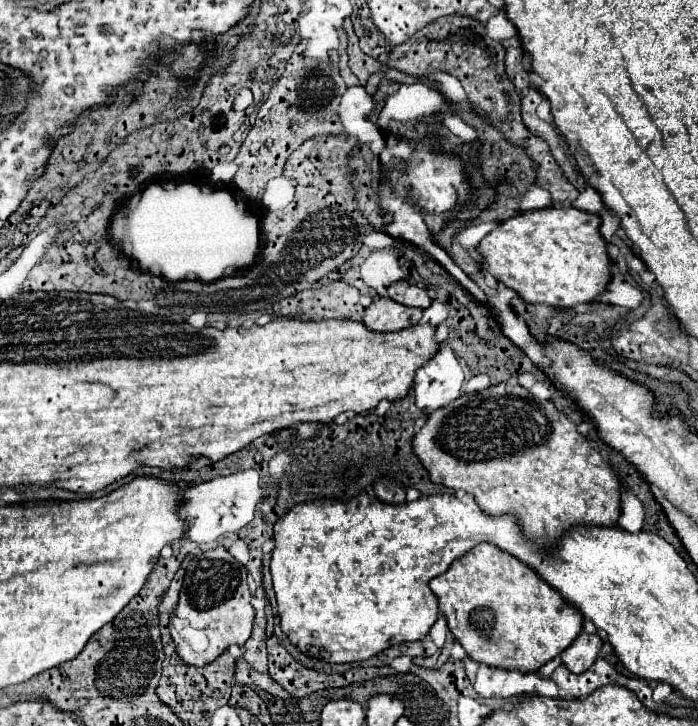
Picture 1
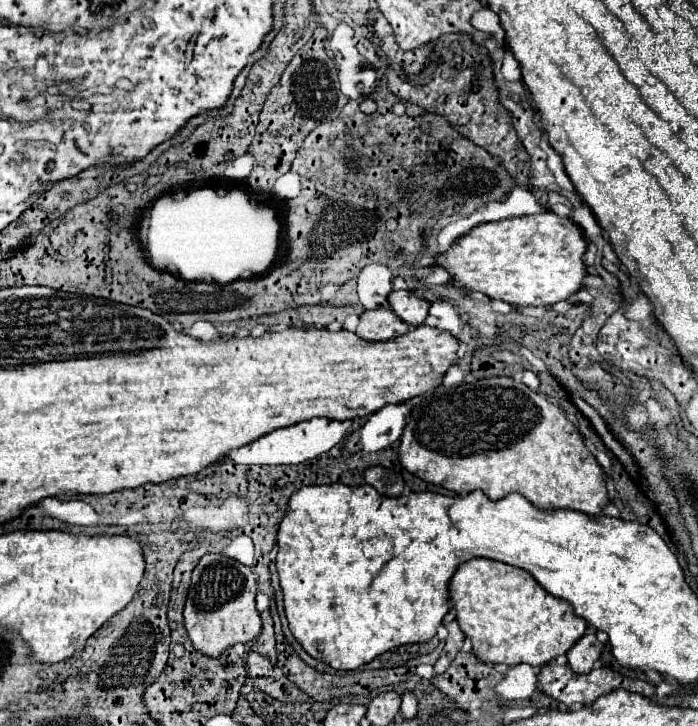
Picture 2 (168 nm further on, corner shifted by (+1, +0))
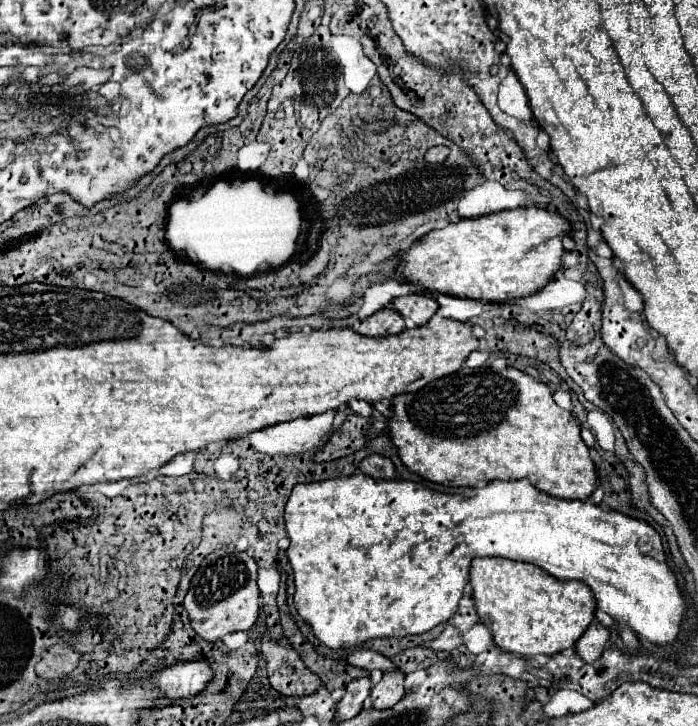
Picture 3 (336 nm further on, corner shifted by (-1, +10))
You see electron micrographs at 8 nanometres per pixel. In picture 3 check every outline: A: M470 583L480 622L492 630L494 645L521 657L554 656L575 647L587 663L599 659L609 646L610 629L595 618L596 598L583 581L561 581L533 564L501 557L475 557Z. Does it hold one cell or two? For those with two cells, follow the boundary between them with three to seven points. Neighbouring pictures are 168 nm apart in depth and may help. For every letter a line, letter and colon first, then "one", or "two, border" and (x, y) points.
A: two, border (595, 618), (588, 624), (574, 643), (574, 646)

